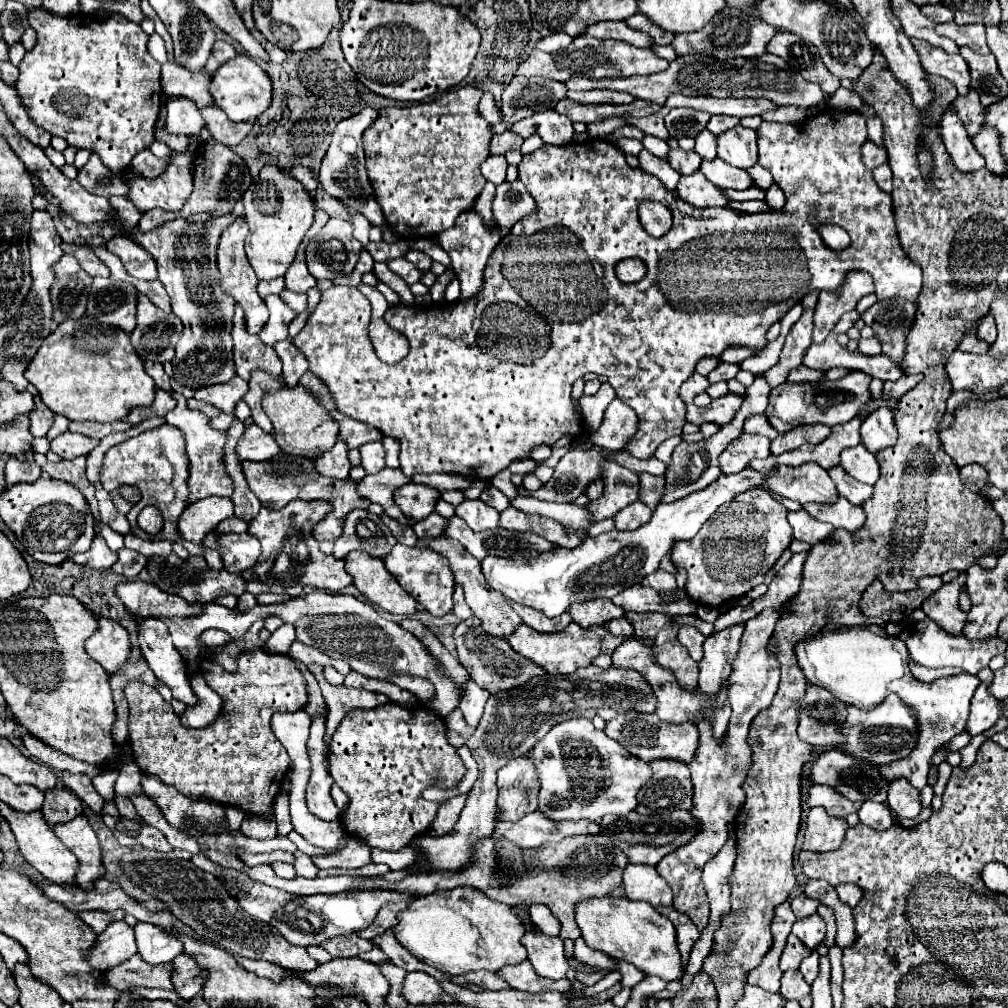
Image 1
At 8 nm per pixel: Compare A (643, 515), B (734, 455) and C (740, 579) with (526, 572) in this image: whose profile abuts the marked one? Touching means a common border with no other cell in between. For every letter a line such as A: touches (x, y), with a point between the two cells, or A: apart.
A: touches (638, 527)
B: touches (735, 472)
C: touches (709, 517)

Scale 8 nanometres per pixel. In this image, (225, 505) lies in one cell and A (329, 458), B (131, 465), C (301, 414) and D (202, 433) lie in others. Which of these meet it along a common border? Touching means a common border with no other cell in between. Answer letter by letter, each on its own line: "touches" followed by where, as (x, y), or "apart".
A: apart
B: touches (178, 523)
C: apart
D: touches (208, 497)

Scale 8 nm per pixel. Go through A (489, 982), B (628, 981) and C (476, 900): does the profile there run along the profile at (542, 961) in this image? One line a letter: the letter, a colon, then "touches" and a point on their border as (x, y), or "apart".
A: apart
B: apart
C: touches (524, 930)

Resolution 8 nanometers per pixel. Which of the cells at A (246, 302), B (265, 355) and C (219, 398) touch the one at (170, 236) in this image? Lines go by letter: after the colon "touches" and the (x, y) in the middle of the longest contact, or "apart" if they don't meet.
A: touches (217, 266)
B: touches (232, 339)
C: touches (214, 383)

